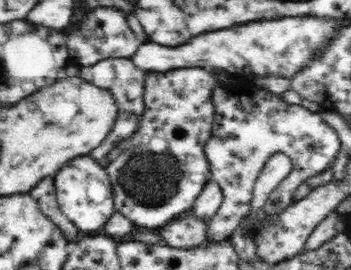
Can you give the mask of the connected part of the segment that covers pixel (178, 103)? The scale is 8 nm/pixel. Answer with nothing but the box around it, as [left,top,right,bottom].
[105,68,218,228]

